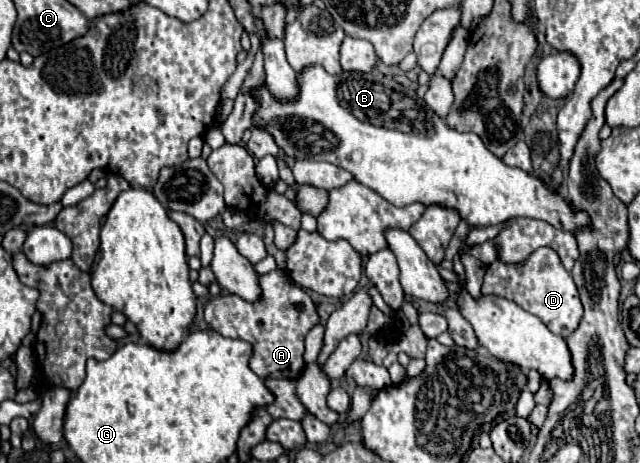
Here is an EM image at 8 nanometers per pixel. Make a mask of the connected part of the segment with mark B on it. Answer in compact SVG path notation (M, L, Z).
M309 66L299 74L299 86L299 100L291 104L275 102L267 88L255 90L259 108L253 114L253 124L265 126L273 134L277 146L295 160L331 162L351 172L357 182L375 190L393 206L407 206L413 202L421 202L425 206L449 206L451 210L457 210L471 228L483 228L511 218L545 220L551 226L571 234L577 234L581 226L589 226L589 214L585 214L585 210L573 210L571 202L565 200L557 190L549 188L543 178L505 166L487 150L477 134L461 134L445 126L445 120L429 110L429 106L413 88L397 84L379 70L367 74L343 72L339 76L331 76L321 66Z

